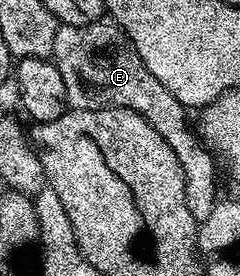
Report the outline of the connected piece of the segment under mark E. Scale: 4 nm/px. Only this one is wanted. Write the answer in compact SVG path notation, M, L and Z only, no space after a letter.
M101 18L86 26L60 24L54 34L51 59L62 74L62 82L66 82L69 109L78 112L99 108L134 110L146 118L146 122L150 122L150 126L154 126L162 138L166 138L184 171L186 206L190 206L190 214L194 214L197 222L208 218L218 201L213 153L194 130L192 133L188 126L189 113L184 105L174 98L174 94L170 94L170 90L166 90L166 86L162 86L162 82L158 82L158 78L154 78L154 74L150 74L150 70L146 70L128 35L108 18Z

